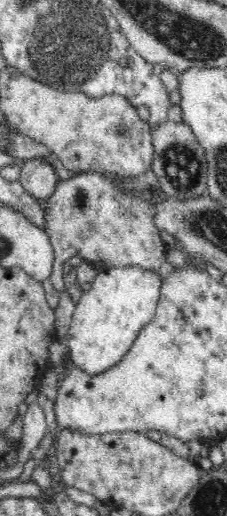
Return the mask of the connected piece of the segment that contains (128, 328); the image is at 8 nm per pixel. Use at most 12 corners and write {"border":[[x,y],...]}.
{"border":[[102,268],[69,324],[69,361],[99,375],[153,319],[162,279]]}

